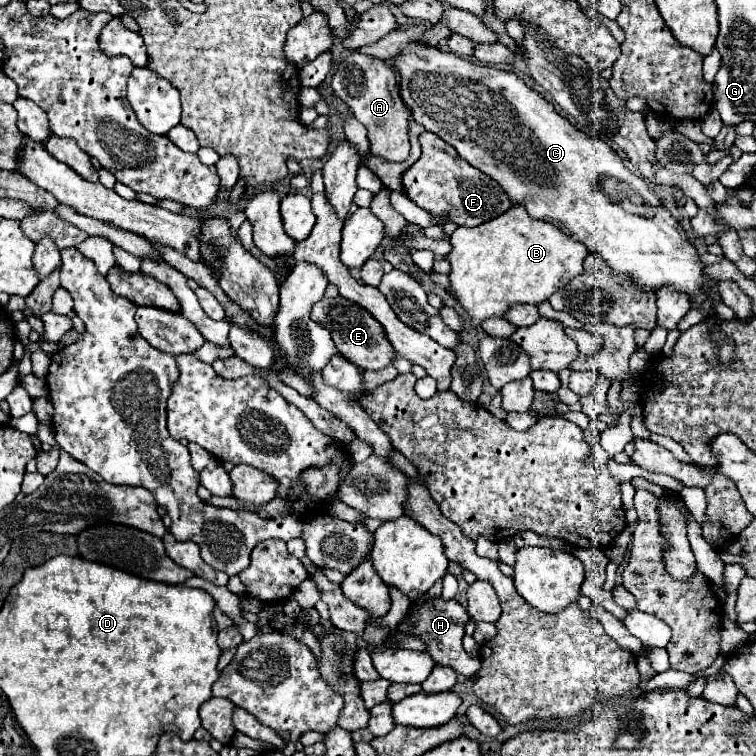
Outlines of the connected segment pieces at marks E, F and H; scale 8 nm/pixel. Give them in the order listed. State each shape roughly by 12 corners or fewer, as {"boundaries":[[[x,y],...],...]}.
{"boundaries":[[[346,298],[314,304],[340,354],[362,370],[398,354],[384,326]],[[432,132],[406,196],[458,226],[512,208],[498,182]],[[426,592],[408,612],[410,636],[436,666],[474,676],[462,646],[466,606]]]}

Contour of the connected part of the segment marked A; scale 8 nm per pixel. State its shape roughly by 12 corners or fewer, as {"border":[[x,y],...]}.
{"border":[[352,52],[334,92],[368,130],[370,152],[408,158],[408,118],[396,74]]}

